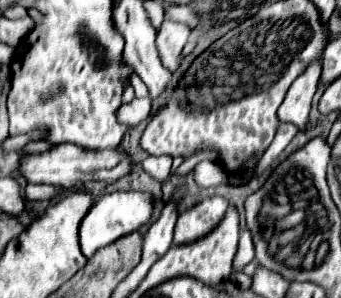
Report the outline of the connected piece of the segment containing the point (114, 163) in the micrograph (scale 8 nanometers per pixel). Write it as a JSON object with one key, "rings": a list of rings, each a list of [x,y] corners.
{"rings":[[[72,143],[52,145],[44,153],[22,153],[18,161],[18,173],[28,183],[50,183],[62,185],[64,189],[72,189],[78,183],[88,181],[104,181],[112,183],[130,171],[130,157],[120,149],[106,149],[106,151],[88,151]]]}

